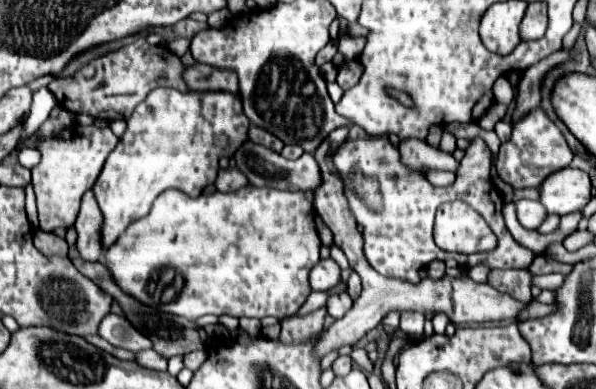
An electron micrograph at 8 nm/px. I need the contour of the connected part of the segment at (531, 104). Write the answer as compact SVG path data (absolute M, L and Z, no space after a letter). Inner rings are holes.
M557 51L553 55L547 55L545 59L541 59L537 65L529 67L519 85L517 85L517 97L515 97L515 111L513 111L513 117L511 117L511 125L521 119L523 115L527 115L531 109L537 109L539 107L539 101L541 101L541 91L539 91L539 85L543 81L543 75L553 69L555 65L563 63L565 59L569 57L569 51Z

